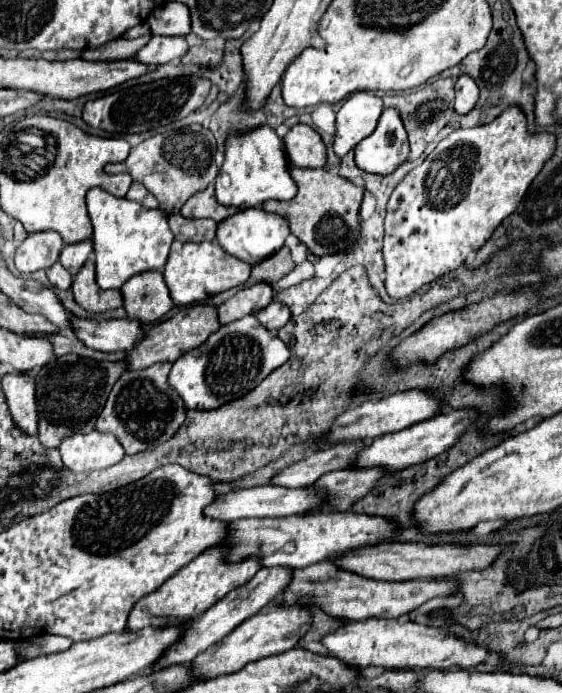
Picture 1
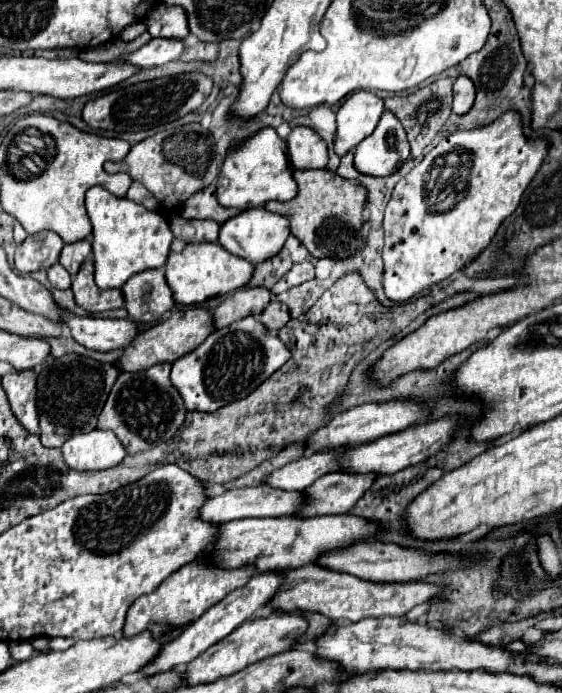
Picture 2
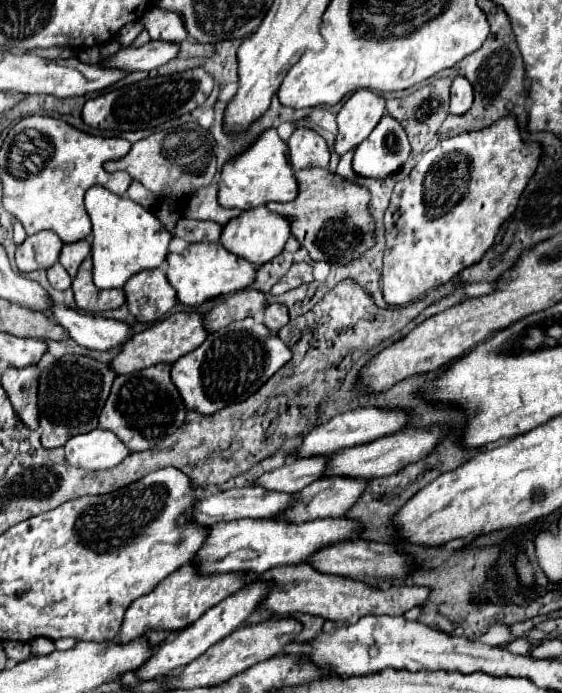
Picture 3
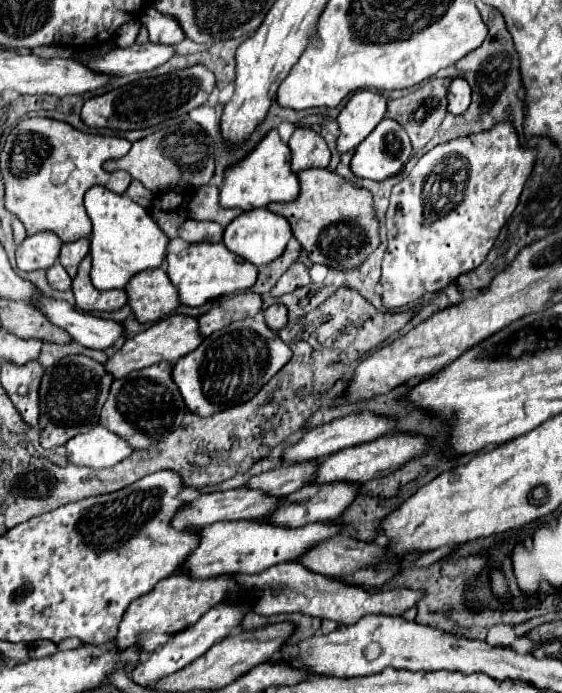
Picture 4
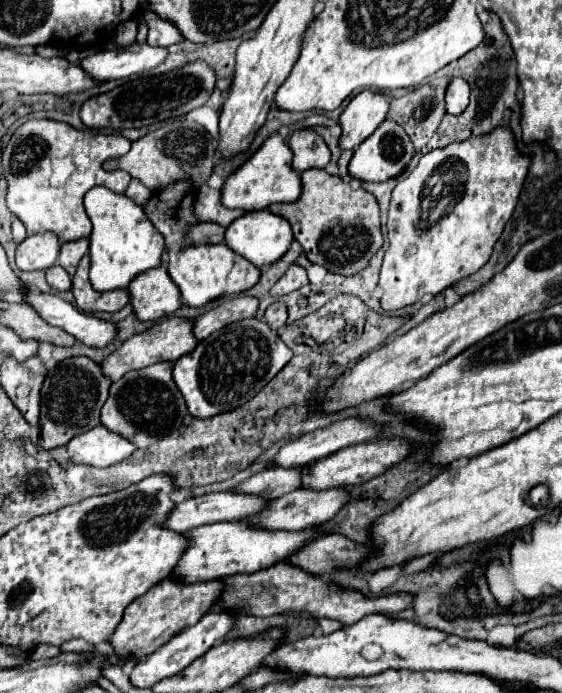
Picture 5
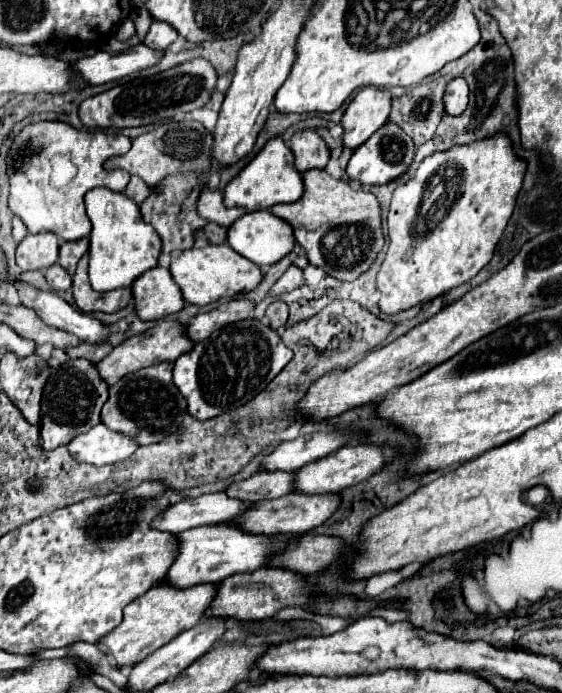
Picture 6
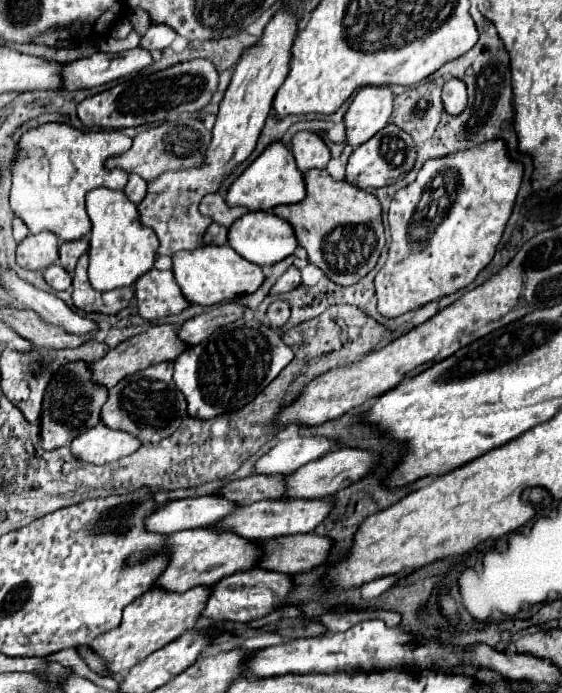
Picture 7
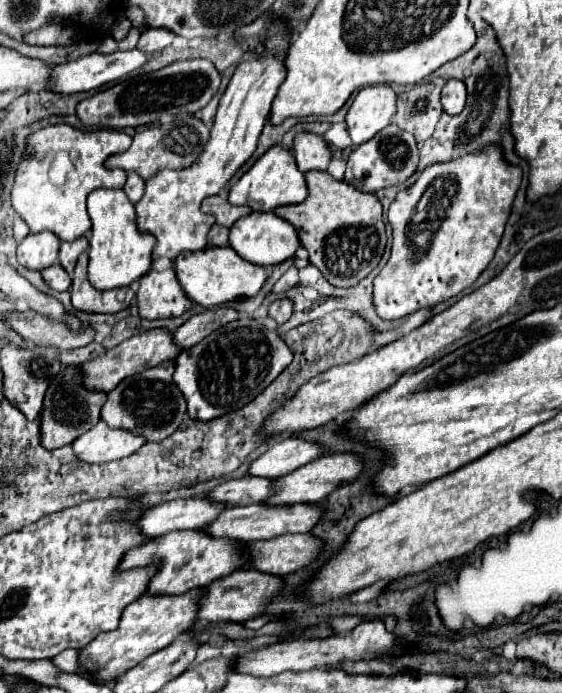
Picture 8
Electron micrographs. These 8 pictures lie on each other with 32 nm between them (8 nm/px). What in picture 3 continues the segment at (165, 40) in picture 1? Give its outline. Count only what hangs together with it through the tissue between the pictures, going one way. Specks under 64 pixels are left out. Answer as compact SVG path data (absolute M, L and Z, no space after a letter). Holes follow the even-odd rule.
M152 40L140 48L122 48L116 56L102 62L104 66L122 68L128 72L152 70L174 60L180 52L180 44L168 44L164 40Z

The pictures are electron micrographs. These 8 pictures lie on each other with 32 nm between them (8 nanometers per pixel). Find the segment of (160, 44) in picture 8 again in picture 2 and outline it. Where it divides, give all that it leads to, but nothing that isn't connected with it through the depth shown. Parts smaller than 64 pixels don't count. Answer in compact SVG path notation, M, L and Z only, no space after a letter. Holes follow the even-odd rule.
M164 4L152 8L144 18L148 32L152 38L186 38L188 36L188 16L184 16L182 8L168 8Z

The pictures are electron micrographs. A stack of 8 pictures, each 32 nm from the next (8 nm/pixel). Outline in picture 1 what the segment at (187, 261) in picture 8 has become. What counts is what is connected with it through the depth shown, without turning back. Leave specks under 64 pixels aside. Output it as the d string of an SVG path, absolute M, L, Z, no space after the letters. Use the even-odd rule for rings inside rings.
M200 242L200 244L184 244L180 252L170 252L168 262L164 266L164 280L170 290L170 298L176 306L196 304L208 296L224 292L232 286L246 282L250 276L250 264L226 254L216 242Z

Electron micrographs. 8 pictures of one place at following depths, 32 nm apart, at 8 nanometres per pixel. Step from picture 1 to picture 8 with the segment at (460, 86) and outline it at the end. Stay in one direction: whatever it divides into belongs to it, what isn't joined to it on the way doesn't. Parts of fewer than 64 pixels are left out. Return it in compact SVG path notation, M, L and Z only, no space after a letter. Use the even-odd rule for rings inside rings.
M448 80L442 88L442 106L446 114L460 114L466 104L466 88L462 80Z

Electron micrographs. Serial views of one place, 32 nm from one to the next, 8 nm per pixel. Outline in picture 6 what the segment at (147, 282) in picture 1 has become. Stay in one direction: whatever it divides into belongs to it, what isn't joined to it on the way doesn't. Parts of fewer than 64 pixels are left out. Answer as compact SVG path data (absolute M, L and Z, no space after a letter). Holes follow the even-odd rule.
M150 268L132 282L134 310L140 320L160 320L184 306L180 288L168 268Z

